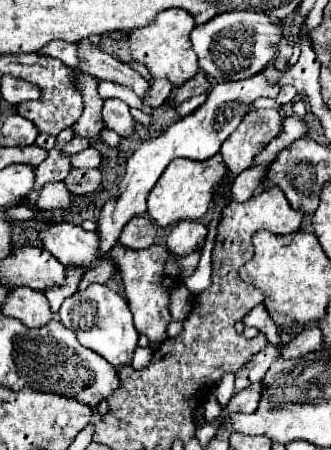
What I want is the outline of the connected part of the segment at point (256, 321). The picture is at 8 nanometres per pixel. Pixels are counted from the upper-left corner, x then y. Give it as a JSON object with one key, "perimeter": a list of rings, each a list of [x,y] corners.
{"perimeter":[[[257,305],[251,313],[247,313],[247,317],[243,317],[243,325],[245,327],[255,327],[264,333],[270,344],[277,346],[283,345],[278,333],[278,327],[273,325],[267,309],[263,305]]]}

